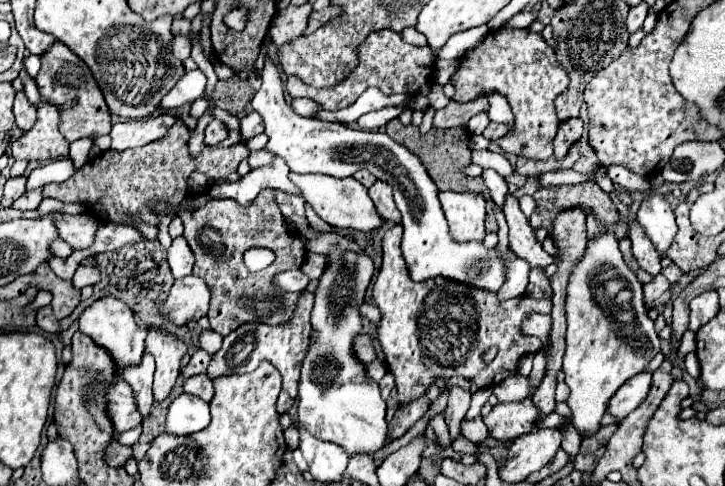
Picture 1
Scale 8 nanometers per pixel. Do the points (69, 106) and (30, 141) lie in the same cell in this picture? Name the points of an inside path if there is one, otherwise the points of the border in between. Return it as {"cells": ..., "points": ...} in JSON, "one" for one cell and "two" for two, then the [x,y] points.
{"cells":"two","points":[[41,100],[55,105],[60,110],[58,129],[71,143]]}

